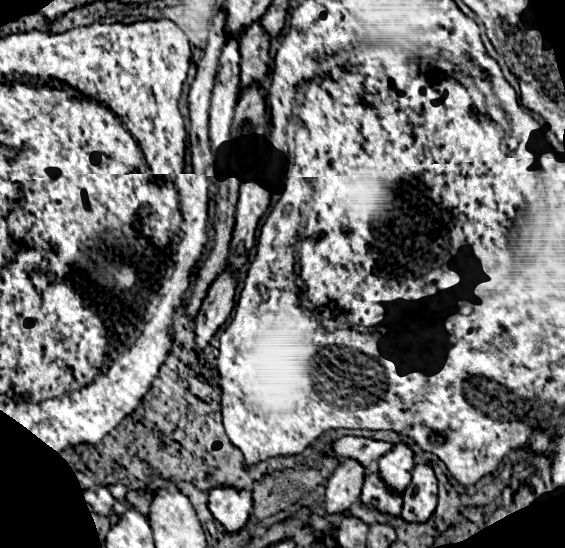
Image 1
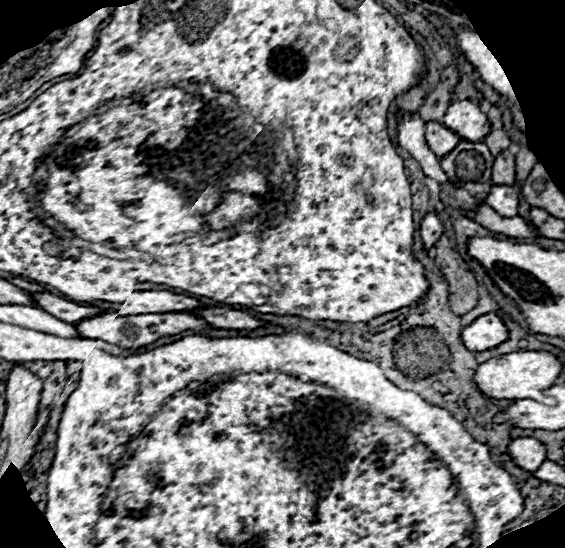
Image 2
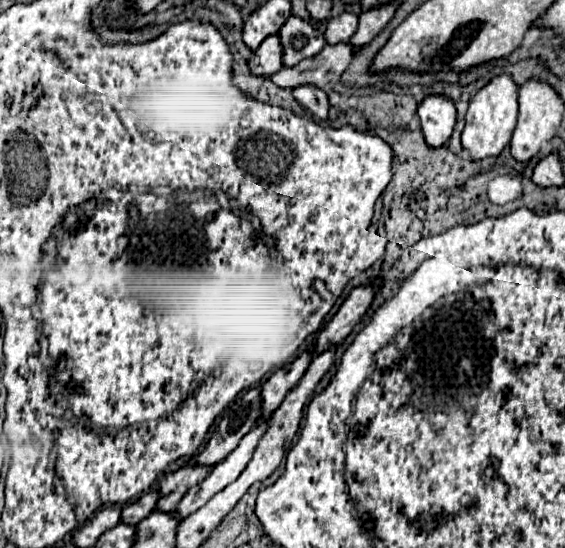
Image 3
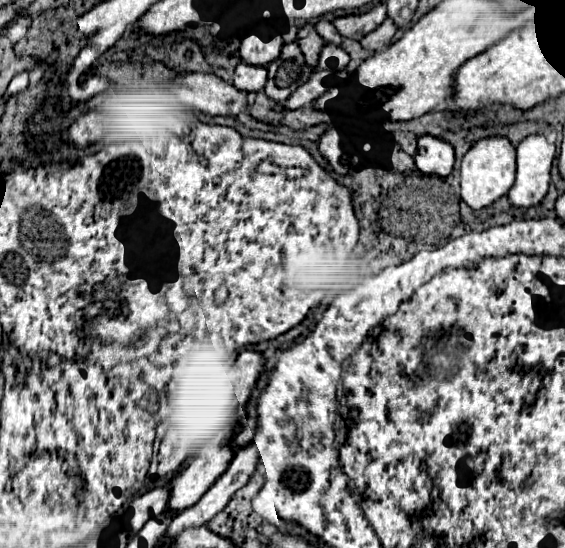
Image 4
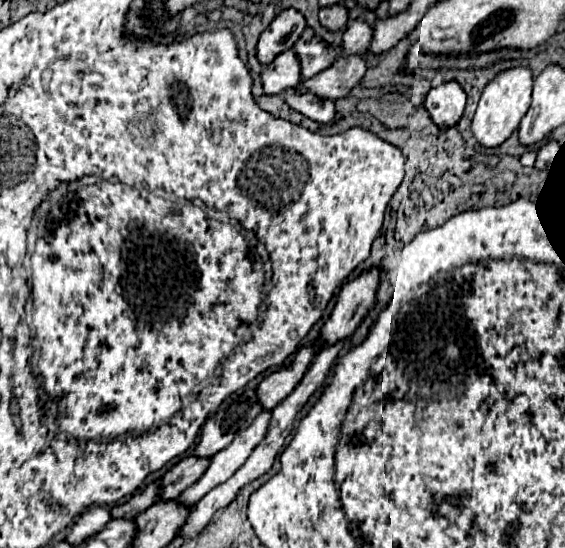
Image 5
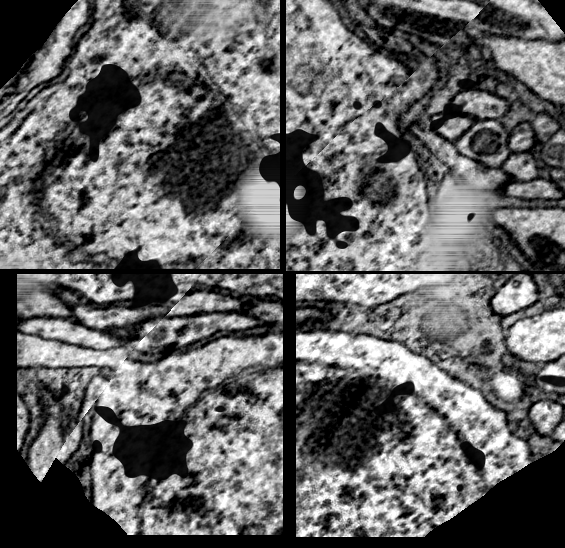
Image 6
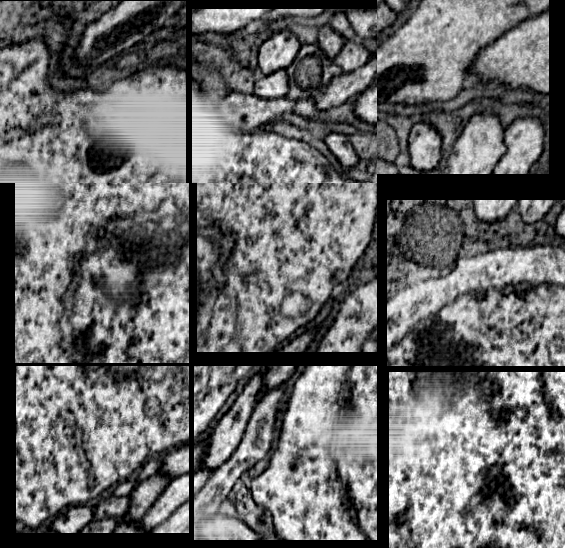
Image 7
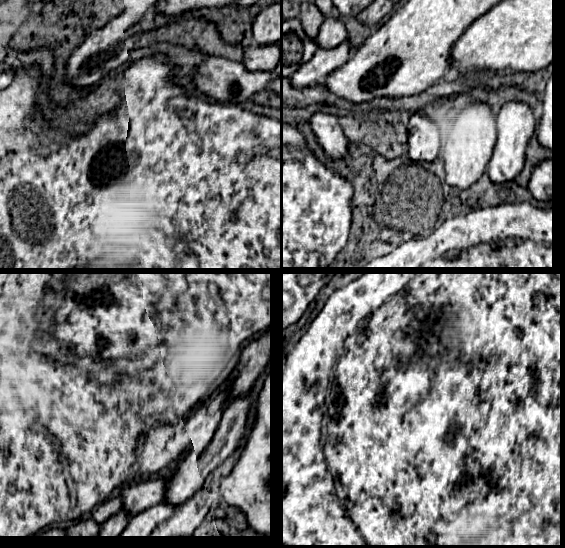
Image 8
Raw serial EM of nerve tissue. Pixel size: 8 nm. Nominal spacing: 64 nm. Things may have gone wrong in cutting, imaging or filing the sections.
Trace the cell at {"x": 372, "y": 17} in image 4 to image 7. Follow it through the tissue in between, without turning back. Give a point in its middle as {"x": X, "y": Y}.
{"x": 368, "y": 22}

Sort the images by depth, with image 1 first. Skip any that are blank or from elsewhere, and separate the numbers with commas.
1, 5, 3, 6, 2, 7, 8, 4

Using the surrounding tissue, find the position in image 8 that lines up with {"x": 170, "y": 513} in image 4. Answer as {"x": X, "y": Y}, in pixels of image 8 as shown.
{"x": 155, "y": 514}

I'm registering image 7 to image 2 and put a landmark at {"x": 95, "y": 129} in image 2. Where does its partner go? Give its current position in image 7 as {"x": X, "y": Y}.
{"x": 72, "y": 320}

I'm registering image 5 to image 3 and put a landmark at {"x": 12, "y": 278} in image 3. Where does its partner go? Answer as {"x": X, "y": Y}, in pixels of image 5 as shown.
{"x": 6, "y": 275}

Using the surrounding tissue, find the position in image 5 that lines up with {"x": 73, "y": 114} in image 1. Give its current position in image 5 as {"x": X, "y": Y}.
{"x": 377, "y": 523}

